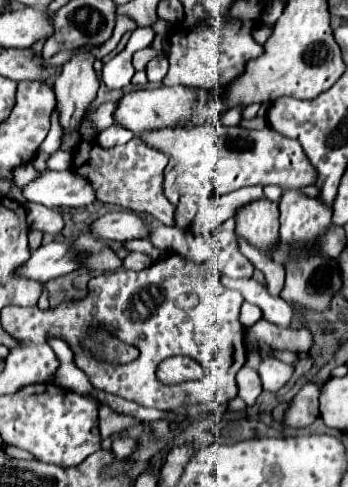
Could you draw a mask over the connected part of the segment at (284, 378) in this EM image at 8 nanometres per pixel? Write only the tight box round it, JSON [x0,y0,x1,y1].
[258,358,292,392]

